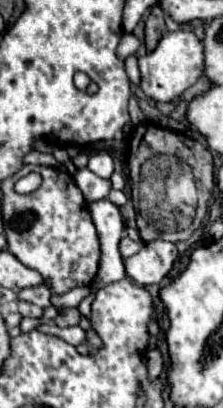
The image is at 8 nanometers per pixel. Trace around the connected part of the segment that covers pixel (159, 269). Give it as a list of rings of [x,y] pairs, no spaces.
[[[154,240],[154,242],[146,242],[138,254],[130,256],[124,262],[124,266],[126,266],[126,274],[136,284],[150,286],[150,284],[160,284],[168,276],[176,258],[178,258],[178,250],[172,242]]]

